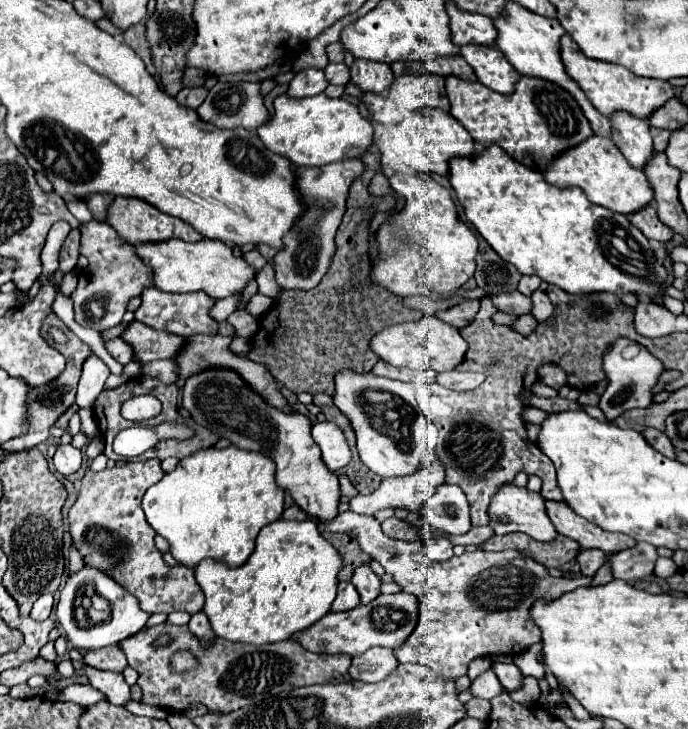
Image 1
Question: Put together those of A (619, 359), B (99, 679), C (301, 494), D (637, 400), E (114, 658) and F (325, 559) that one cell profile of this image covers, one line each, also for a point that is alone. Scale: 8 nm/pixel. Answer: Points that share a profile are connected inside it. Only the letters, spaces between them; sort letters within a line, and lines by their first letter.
A D
B
C
E
F

